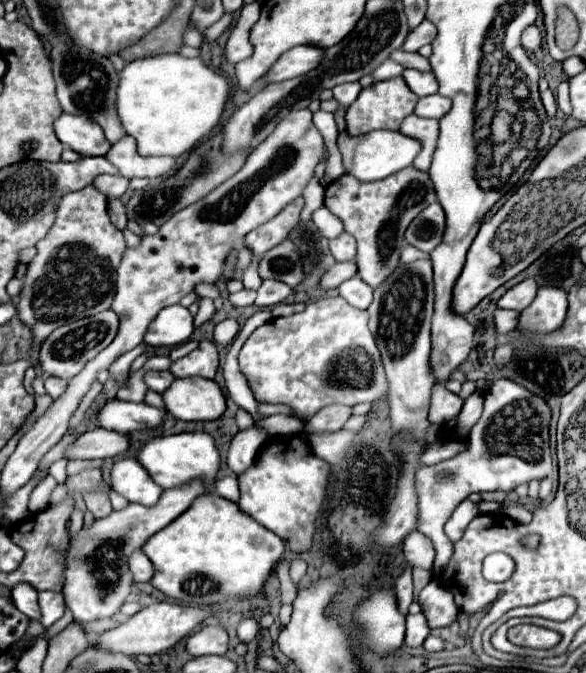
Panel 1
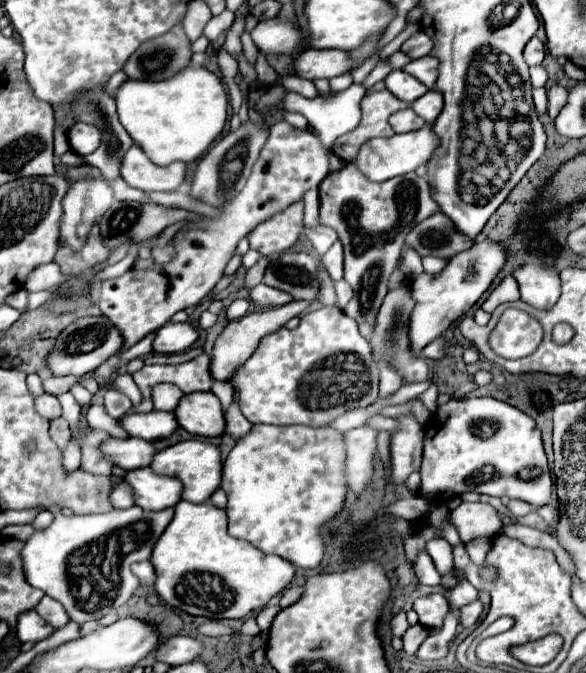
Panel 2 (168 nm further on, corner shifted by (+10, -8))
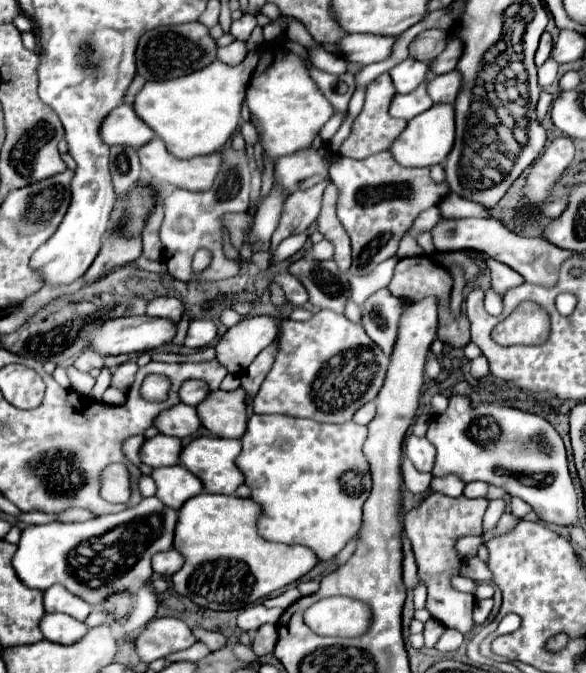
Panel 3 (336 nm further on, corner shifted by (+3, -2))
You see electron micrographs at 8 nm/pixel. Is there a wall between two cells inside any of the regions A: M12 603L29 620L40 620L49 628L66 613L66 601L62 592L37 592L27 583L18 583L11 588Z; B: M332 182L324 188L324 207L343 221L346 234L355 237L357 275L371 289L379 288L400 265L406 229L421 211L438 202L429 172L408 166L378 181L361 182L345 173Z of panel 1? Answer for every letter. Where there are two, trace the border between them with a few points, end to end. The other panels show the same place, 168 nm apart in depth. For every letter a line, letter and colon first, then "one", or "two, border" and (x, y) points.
A: two, border (38, 592), (37, 602), (40, 619)
B: one

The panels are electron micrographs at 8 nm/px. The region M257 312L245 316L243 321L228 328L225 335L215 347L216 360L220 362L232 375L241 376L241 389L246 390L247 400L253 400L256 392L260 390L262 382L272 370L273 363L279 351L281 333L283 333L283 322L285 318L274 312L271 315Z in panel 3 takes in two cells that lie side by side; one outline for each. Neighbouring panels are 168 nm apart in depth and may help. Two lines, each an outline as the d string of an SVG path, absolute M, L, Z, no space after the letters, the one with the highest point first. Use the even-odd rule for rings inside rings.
M257 312L228 328L215 347L216 360L232 375L243 375L256 356L276 337L278 313Z
M281 314L278 315L276 320L276 337L273 338L271 344L268 344L268 346L256 356L256 359L254 359L248 369L245 370L245 374L241 375L241 389L246 390L248 401L253 400L254 396L256 396L256 392L260 390L262 382L264 382L268 373L272 370L277 351L279 351L284 321L285 318Z

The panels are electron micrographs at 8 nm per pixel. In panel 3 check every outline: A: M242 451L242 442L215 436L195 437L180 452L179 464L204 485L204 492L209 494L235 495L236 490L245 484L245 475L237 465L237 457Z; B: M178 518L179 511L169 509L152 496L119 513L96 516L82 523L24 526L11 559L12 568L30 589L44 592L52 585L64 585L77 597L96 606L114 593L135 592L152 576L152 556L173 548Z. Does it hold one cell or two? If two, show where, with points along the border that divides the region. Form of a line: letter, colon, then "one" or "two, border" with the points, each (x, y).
A: one
B: one

